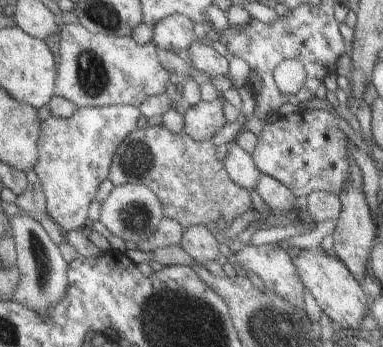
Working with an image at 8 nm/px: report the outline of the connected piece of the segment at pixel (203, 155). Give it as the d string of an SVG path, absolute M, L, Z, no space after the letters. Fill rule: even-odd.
M149 125L147 128L135 130L121 145L110 172L110 179L117 186L125 183L147 185L163 201L163 216L176 220L184 229L191 225L215 224L220 217L231 222L239 214L253 209L251 193L231 180L223 160L219 160L215 152L217 147L211 139L195 142L194 138L184 132L171 134L163 125L154 128Z

